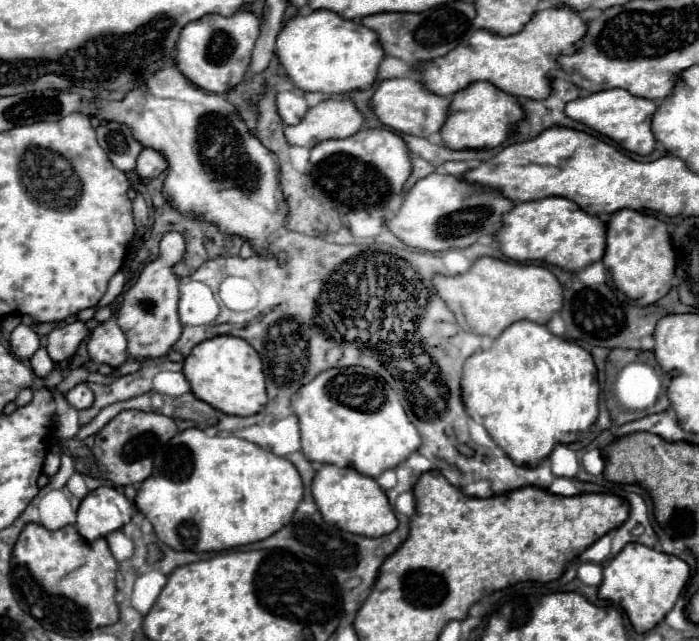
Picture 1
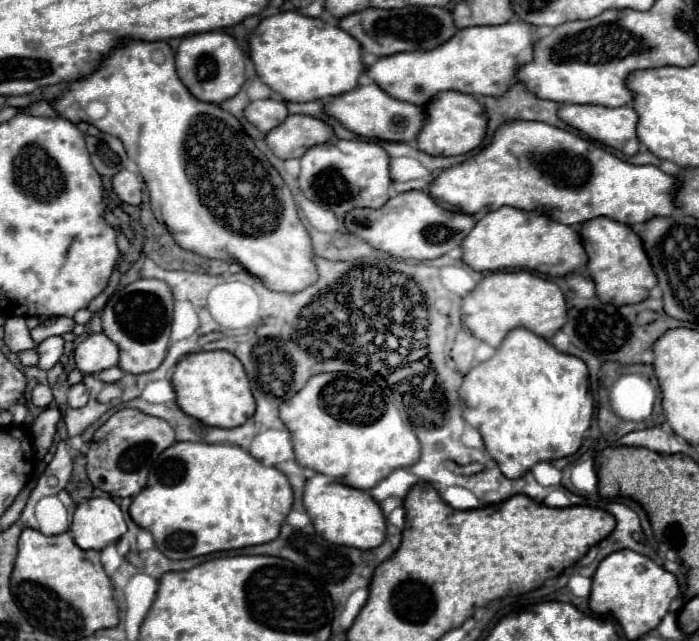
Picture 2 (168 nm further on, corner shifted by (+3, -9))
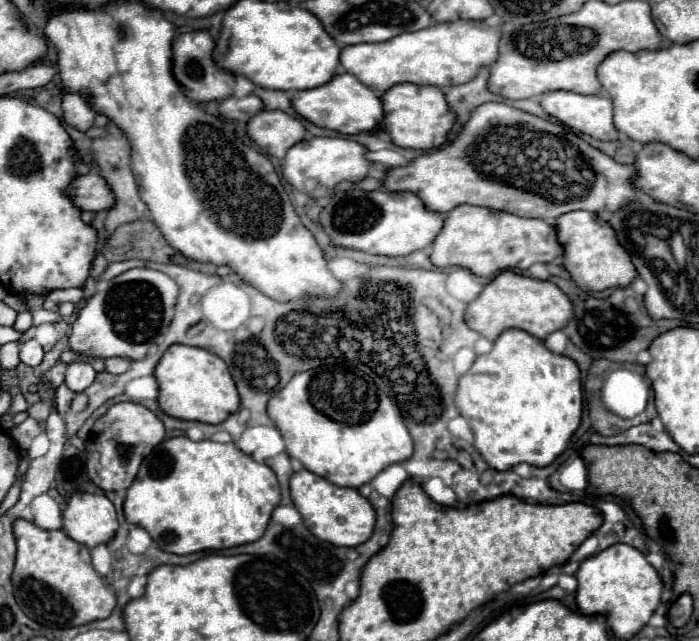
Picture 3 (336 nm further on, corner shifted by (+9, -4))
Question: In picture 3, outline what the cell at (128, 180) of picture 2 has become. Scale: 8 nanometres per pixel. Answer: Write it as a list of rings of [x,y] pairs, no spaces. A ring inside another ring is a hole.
[[[99,173],[79,175],[77,181],[71,185],[69,195],[73,203],[83,211],[103,211],[115,205],[115,193],[109,183]]]

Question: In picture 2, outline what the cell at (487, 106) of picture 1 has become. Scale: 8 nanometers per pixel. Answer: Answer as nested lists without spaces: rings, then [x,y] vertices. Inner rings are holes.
[[[439,92],[425,108],[427,118],[417,136],[417,148],[431,156],[459,156],[475,150],[487,128],[487,114],[475,96],[461,92]]]

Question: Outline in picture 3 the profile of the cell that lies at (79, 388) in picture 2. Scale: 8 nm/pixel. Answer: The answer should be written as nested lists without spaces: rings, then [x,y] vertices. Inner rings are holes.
[[[79,361],[79,363],[71,363],[67,367],[67,375],[65,375],[65,385],[71,389],[71,391],[85,391],[93,381],[95,381],[95,369],[85,363],[85,361]]]

